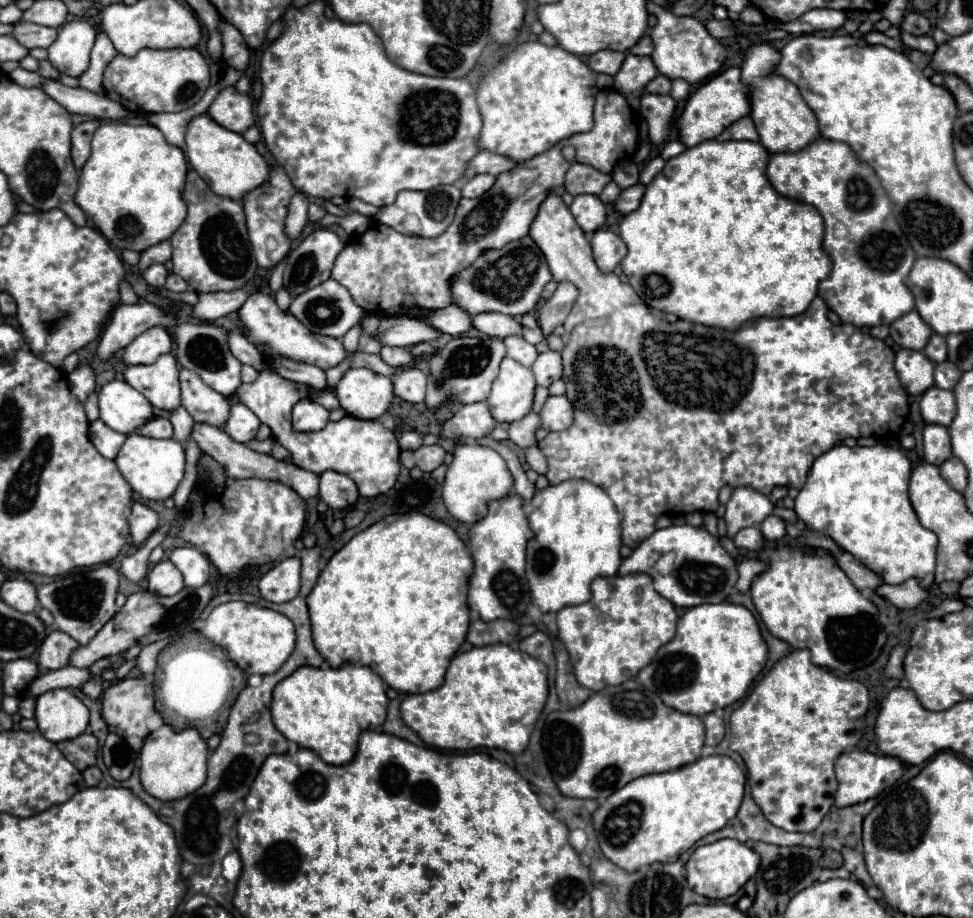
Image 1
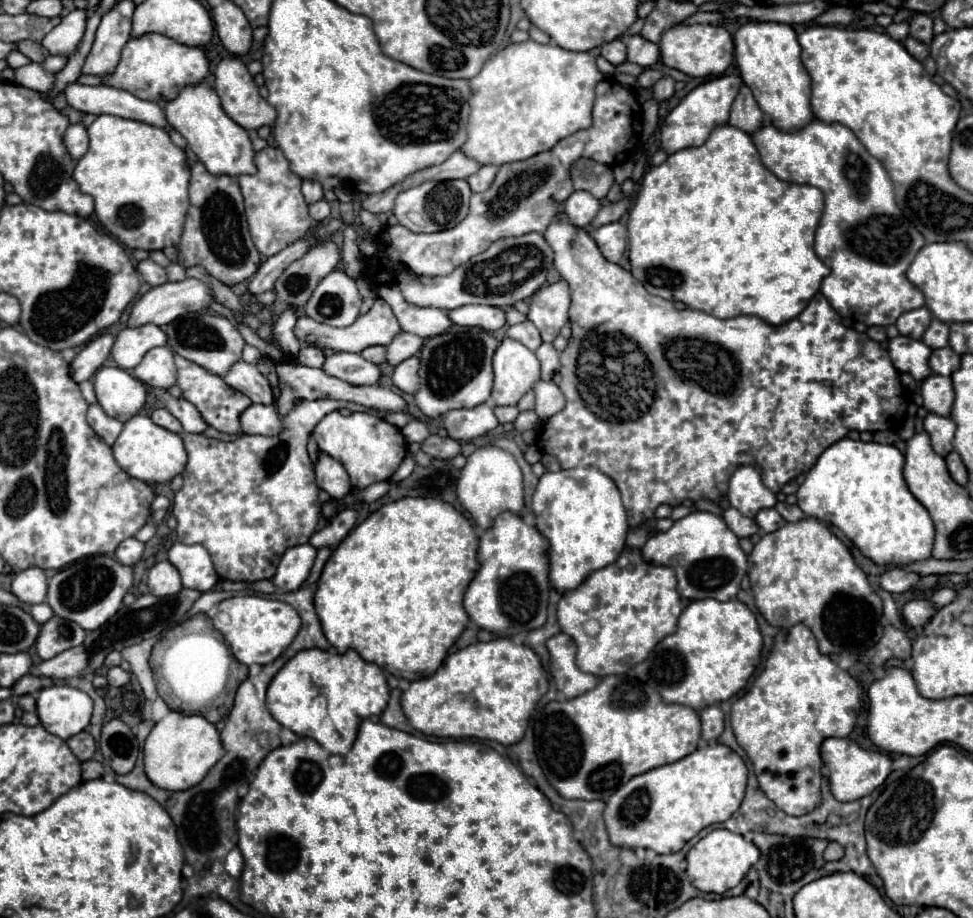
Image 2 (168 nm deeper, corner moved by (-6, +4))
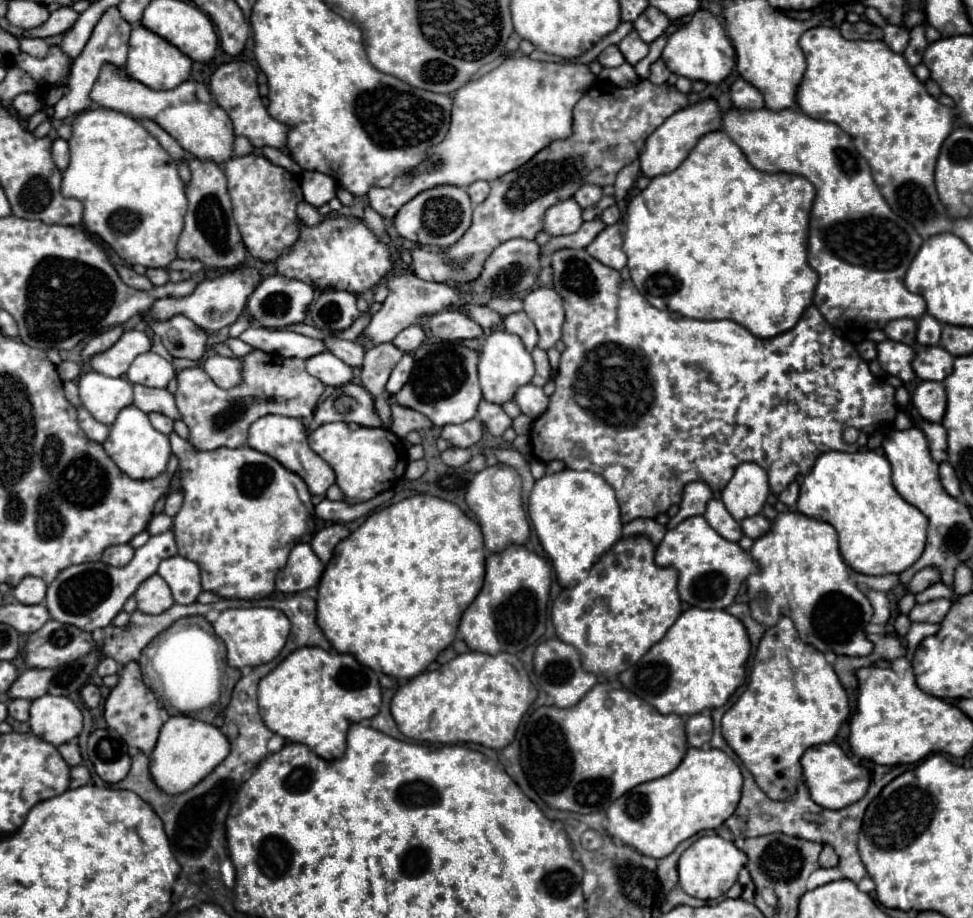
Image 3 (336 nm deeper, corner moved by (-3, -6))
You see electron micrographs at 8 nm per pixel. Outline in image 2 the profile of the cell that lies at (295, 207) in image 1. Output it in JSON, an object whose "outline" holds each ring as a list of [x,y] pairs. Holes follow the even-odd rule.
{"outline":[[[305,180],[305,182],[303,182],[303,186],[301,186],[301,192],[303,192],[303,196],[305,196],[305,202],[307,202],[307,204],[313,204],[313,202],[317,202],[317,200],[321,200],[321,198],[323,198],[323,188],[321,188],[321,184],[319,184],[319,182]]]}

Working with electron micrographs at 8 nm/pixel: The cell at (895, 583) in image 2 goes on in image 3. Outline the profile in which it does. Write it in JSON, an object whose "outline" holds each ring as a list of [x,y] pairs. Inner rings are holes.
{"outline":[[[928,566],[926,570],[920,570],[920,572],[914,574],[914,578],[908,584],[908,588],[910,588],[910,592],[918,594],[918,592],[926,590],[928,586],[932,586],[936,582],[940,582],[940,574],[938,574],[938,570],[934,570],[934,566]]]}

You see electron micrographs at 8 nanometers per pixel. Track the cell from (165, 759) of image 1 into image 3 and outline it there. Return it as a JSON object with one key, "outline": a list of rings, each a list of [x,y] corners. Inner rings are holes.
{"outline":[[[170,716],[158,736],[158,742],[150,754],[150,772],[156,786],[168,794],[180,794],[196,786],[210,770],[214,770],[230,752],[228,738],[214,724],[194,720],[190,716]]]}

